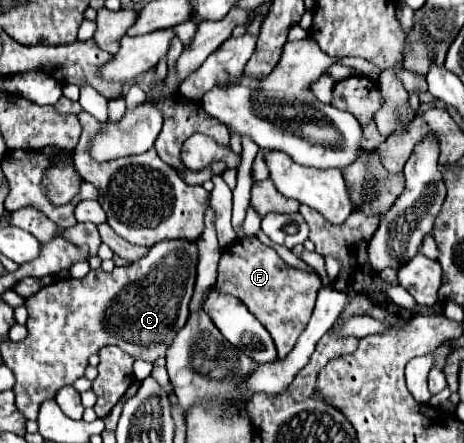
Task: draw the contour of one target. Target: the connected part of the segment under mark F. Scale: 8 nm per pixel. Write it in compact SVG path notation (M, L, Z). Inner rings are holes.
M246 237L226 249L218 265L216 289L238 297L242 303L246 303L248 309L252 309L258 321L262 321L262 325L272 335L280 359L294 349L296 339L306 329L314 309L318 287L320 279L316 275L286 265L280 255L272 247L262 245L258 237Z

